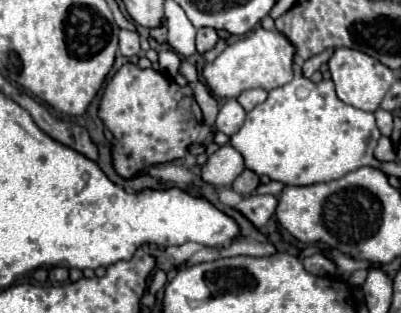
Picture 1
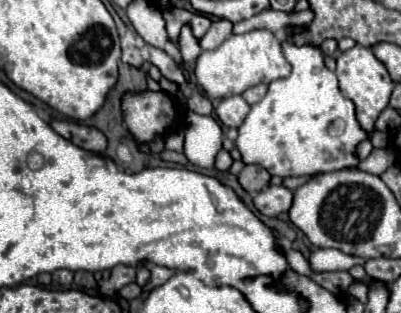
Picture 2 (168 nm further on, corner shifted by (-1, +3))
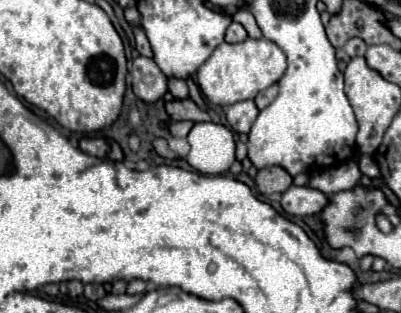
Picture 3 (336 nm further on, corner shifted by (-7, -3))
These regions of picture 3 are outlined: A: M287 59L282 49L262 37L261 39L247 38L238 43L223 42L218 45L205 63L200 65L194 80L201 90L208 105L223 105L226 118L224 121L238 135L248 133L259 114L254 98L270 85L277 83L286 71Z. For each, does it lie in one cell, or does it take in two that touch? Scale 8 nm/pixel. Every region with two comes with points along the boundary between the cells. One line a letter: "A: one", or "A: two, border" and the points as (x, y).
A: two, border (252, 100), (240, 100), (225, 108)

